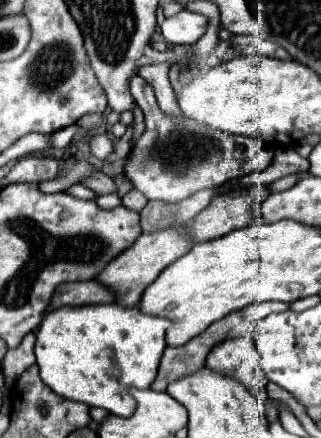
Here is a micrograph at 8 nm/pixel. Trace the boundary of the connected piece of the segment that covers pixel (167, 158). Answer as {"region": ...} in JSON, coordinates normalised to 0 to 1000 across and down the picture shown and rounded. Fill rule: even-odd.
{"region":[[[417,171],[405,185],[405,212],[449,253],[455,299],[417,331],[411,363],[386,377],[386,390],[411,422],[461,454],[548,463],[623,432],[685,427],[717,409],[804,395],[847,372],[847,345],[829,336],[798,336],[791,313],[660,299],[586,267],[530,272],[492,249],[477,201],[430,171]]]}

